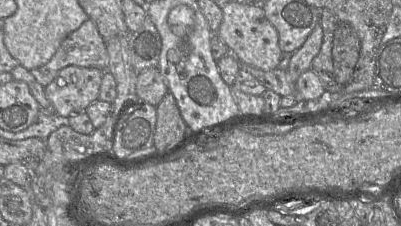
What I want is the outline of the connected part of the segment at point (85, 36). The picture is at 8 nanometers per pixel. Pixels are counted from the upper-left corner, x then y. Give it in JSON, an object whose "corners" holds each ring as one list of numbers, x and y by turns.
{"corners":[[90,18,63,40,46,64,30,71,36,80,46,87,61,69,70,65,107,70,106,41]]}

